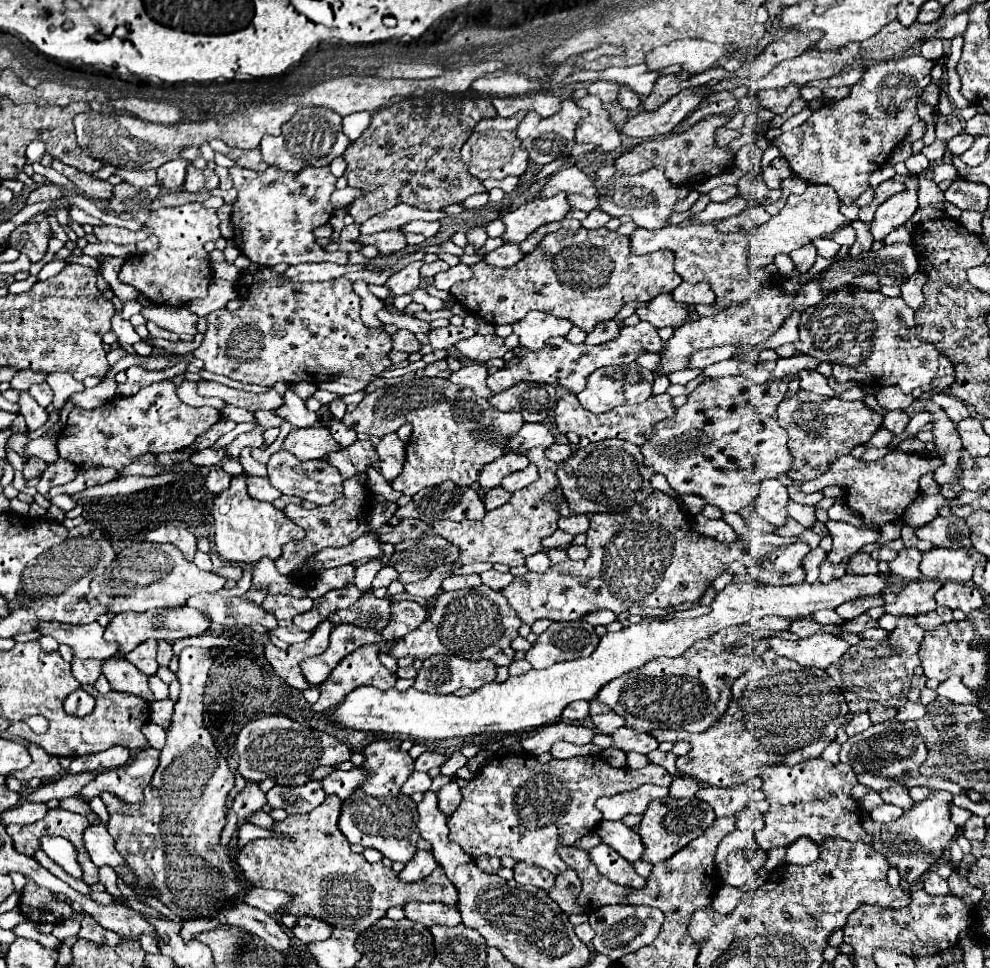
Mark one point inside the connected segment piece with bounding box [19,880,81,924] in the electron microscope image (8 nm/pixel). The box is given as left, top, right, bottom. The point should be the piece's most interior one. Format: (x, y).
(38, 905)

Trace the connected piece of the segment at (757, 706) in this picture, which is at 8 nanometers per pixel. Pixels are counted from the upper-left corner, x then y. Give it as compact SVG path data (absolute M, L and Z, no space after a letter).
M767 652L761 658L761 666L751 666L735 680L729 708L715 726L699 734L691 734L687 730L649 732L659 742L691 744L691 752L677 758L681 774L691 776L701 784L729 788L749 780L757 766L781 762L793 766L819 758L821 752L835 740L835 732L845 724L849 708L829 674L825 670L799 668L795 662L773 652Z

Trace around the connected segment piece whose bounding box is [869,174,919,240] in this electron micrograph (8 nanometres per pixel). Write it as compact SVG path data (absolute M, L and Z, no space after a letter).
M897 174L897 176L901 182L905 182L907 190L891 196L889 200L885 200L877 208L875 218L869 224L869 230L871 230L875 240L883 240L891 230L899 228L905 220L909 220L915 214L915 210L919 208L919 204L917 204L917 182L913 180L913 176L901 176L901 174Z

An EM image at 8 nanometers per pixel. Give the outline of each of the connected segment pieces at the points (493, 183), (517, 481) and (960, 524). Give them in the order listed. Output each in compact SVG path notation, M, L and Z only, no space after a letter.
M509 176L509 178L503 178L503 180L487 178L487 180L483 180L483 182L487 182L487 188L505 188L505 190L513 190L513 188L517 186L519 178L517 178L517 176Z
M529 464L525 470L513 472L511 476L503 478L501 486L503 486L507 492L517 492L517 490L533 484L535 480L537 480L537 468L535 468L535 464Z
M937 516L933 522L925 524L923 528L917 528L917 538L927 540L937 548L971 548L971 532L963 518Z

